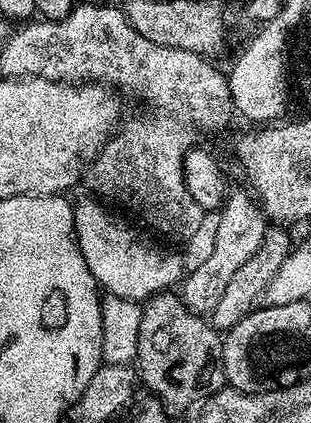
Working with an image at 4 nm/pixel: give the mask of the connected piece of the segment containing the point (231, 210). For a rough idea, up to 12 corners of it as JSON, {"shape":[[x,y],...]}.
{"shape":[[230,190],[215,249],[180,284],[205,317],[231,276],[263,245],[265,213],[248,190]]}

